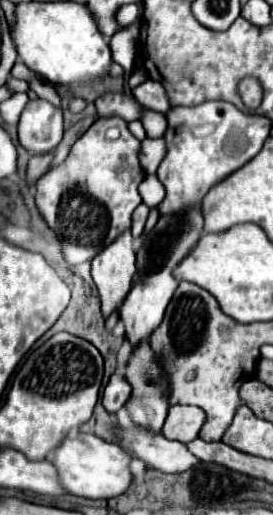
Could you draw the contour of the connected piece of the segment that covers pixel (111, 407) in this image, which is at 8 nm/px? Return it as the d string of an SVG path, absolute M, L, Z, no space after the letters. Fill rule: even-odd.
M113 375L111 381L109 381L109 385L105 387L103 399L101 399L105 411L107 413L117 413L125 405L125 401L129 399L129 393L131 393L129 383L123 377Z

